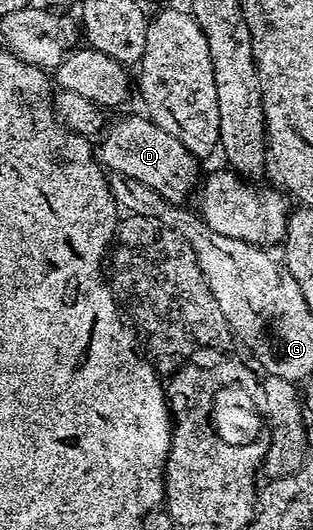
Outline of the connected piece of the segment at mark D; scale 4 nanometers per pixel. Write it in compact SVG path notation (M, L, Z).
M148 116L141 117L121 117L117 122L110 124L104 130L103 136L100 138L99 144L99 161L102 166L110 174L117 174L120 177L137 180L144 187L149 187L151 191L157 193L163 200L170 203L185 203L189 197L189 192L196 190L199 185L199 177L197 181L197 165L198 158L194 157L191 151L187 151L187 147L183 147L183 143L179 143L179 139L175 139L175 135L167 135L167 131L163 131L156 123L149 120Z

